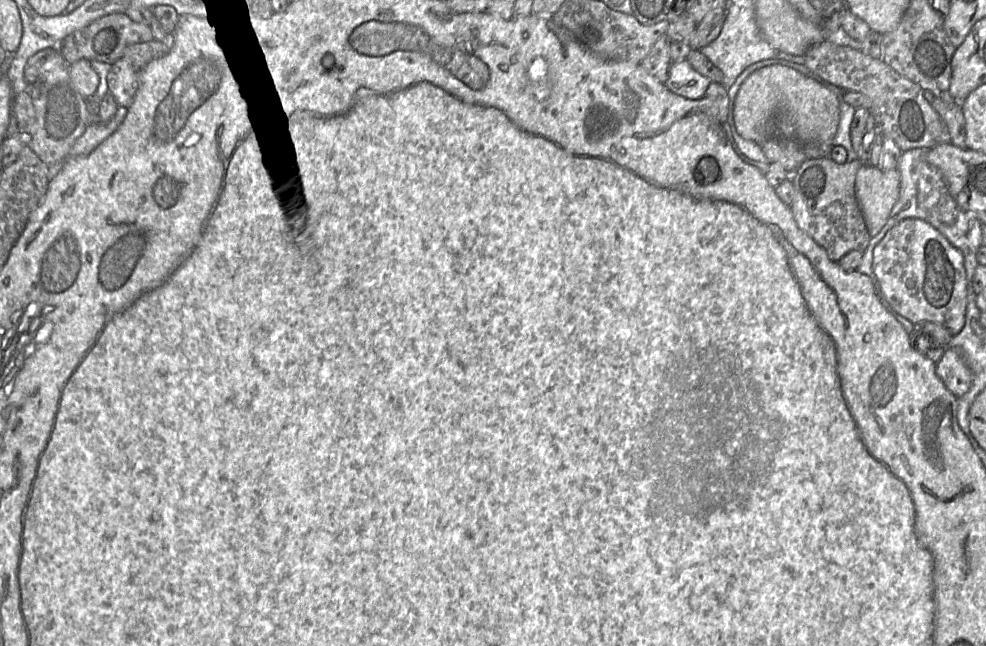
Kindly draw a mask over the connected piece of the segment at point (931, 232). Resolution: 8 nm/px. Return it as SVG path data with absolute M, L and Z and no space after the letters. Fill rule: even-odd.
M919 218L898 222L876 245L872 270L886 303L910 322L938 323L953 336L962 330L967 309L964 256L931 224Z

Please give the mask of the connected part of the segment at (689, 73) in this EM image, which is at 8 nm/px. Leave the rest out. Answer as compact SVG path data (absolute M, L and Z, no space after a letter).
M685 59L672 62L665 86L673 93L684 98L697 100L705 97L712 81L699 74Z

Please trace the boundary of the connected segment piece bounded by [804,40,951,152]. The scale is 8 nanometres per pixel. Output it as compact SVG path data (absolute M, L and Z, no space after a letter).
M823 40L811 46L804 55L804 65L825 81L865 95L870 100L869 113L875 125L904 152L910 149L931 149L951 143L945 122L925 99L923 89L899 75L882 59L873 59L860 50Z

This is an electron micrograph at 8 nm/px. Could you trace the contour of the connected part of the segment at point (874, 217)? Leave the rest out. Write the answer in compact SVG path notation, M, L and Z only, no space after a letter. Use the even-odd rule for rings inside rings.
M862 164L856 173L855 194L870 237L886 224L899 197L900 172Z

